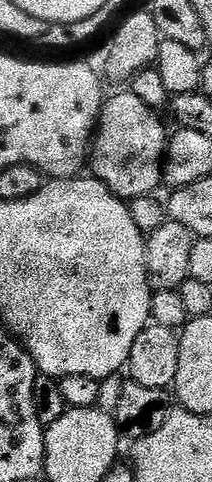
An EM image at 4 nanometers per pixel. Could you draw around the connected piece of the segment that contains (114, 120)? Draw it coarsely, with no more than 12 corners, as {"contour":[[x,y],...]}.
{"contour":[[131,92],[105,99],[93,177],[133,200],[163,185],[168,129]]}

